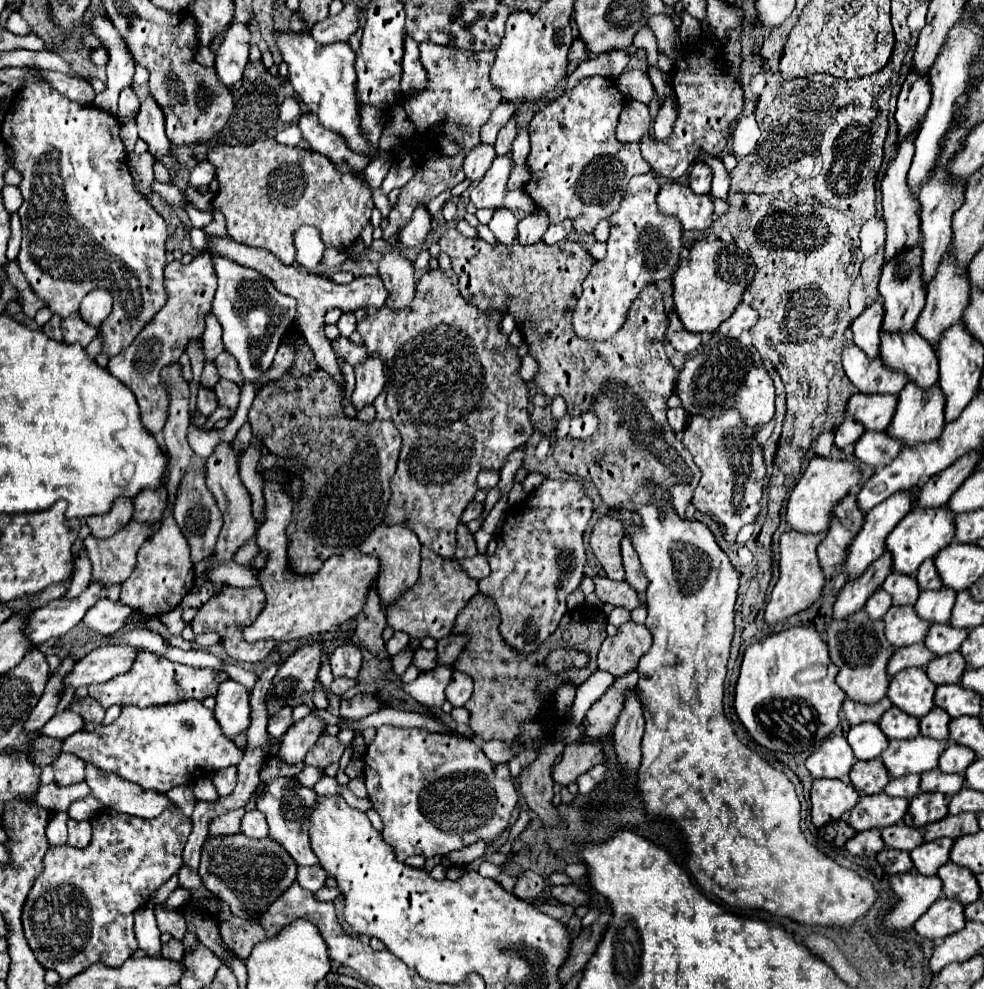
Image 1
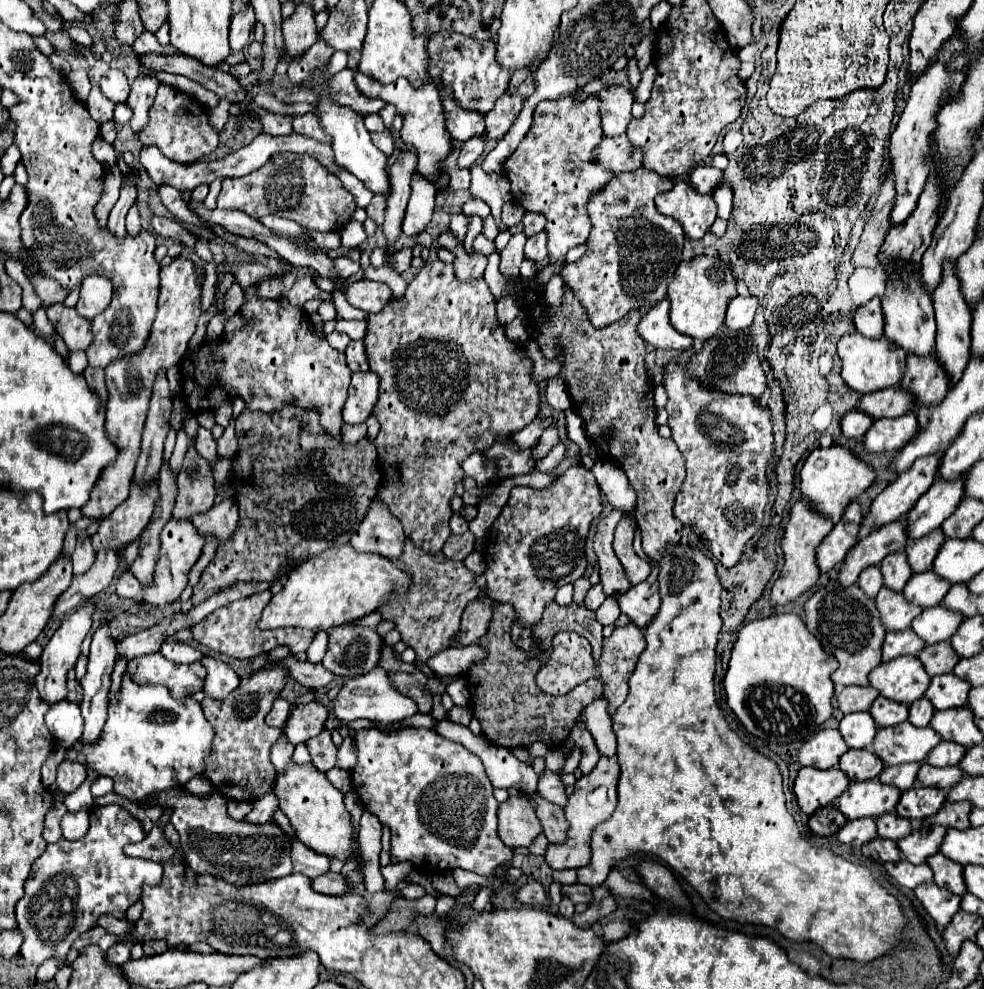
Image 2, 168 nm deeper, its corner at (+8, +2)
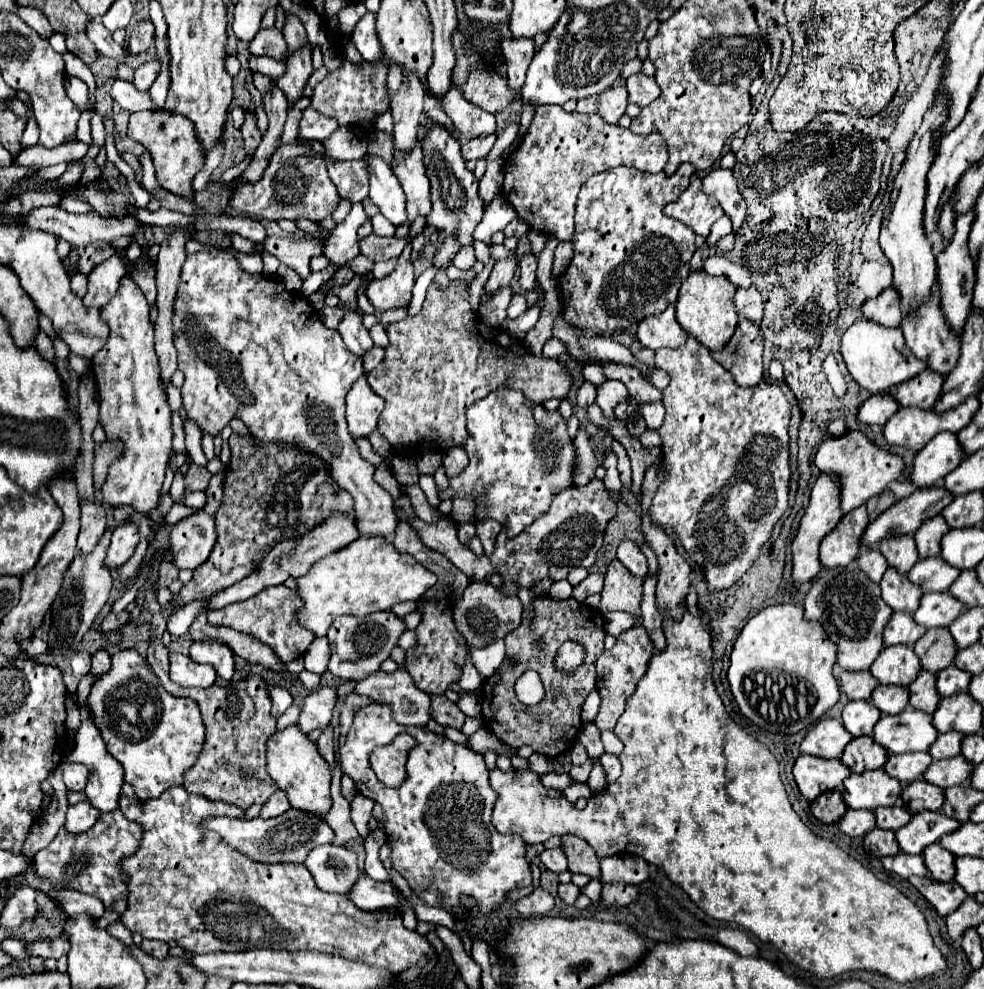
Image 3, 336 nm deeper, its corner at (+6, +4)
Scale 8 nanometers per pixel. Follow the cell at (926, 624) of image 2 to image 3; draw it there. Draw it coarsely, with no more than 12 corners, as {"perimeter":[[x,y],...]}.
{"perimeter":[[950,592],[922,596],[914,620],[926,628],[950,626],[964,604]]}

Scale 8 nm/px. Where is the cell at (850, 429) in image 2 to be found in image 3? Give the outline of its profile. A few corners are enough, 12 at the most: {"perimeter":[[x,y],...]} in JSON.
{"perimeter":[[874,394],[860,406],[858,420],[884,424],[898,408],[890,394]]}

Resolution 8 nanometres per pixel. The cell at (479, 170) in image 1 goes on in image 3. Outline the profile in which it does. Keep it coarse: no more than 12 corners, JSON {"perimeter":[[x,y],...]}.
{"perimeter":[[496,134],[472,138],[462,144],[464,160],[486,158]]}

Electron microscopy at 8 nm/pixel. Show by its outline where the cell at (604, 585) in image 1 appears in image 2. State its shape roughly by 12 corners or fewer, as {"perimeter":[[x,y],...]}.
{"perimeter":[[658,566],[616,594],[622,614],[644,628],[660,608]]}

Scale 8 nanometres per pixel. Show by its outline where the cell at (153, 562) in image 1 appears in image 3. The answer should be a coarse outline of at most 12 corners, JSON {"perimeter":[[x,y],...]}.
{"perimeter":[[198,510],[170,532],[178,570],[198,568],[216,544],[214,516]]}

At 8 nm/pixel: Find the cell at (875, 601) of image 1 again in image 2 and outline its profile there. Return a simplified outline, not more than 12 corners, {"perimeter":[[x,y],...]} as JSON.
{"perimeter":[[878,566],[866,568],[858,586],[876,598],[882,588],[882,574]]}

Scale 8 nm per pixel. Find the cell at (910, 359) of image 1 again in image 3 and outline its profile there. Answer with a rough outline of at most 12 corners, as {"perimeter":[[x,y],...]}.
{"perimeter":[[948,106],[908,146],[884,210],[880,248],[902,306],[930,296],[936,256],[922,226],[926,172]]}

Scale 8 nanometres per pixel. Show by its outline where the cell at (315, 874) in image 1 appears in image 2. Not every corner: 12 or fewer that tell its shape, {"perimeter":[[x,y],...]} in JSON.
{"perimeter":[[340,874],[312,878],[312,888],[322,894],[342,896],[346,882]]}

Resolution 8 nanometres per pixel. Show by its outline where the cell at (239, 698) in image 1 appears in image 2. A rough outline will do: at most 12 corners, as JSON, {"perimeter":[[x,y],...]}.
{"perimeter":[[206,656],[206,696],[228,698],[240,684],[238,676],[222,660]]}

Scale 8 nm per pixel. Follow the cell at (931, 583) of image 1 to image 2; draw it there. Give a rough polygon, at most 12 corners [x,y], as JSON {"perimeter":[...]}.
{"perimeter":[[942,530],[908,544],[908,564],[916,574],[932,570],[944,542]]}

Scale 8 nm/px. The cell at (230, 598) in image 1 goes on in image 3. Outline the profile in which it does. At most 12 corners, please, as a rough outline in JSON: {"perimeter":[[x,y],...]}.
{"perimeter":[[286,586],[208,612],[274,648],[286,664],[304,656],[314,632],[294,620],[302,608]]}

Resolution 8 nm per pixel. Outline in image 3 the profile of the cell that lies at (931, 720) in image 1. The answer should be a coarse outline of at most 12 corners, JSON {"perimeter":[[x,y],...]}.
{"perimeter":[[934,674],[910,684],[910,706],[932,714],[940,702]]}

